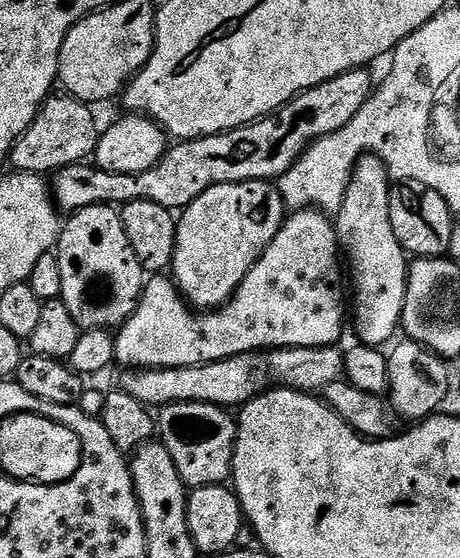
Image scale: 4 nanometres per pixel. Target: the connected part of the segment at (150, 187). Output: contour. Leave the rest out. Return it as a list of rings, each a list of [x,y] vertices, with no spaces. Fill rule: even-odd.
[[[366,69],[340,73],[340,77],[332,77],[332,81],[324,81],[324,85],[316,85],[307,91],[301,91],[295,99],[289,99],[279,111],[273,111],[254,123],[243,127],[237,127],[231,131],[225,131],[219,135],[209,135],[203,139],[187,139],[178,141],[167,150],[166,156],[152,169],[144,173],[116,173],[105,171],[103,167],[91,165],[89,162],[73,163],[62,167],[52,179],[52,194],[55,204],[62,213],[73,213],[91,207],[94,204],[105,203],[107,205],[125,205],[132,201],[156,201],[156,205],[164,205],[172,212],[185,209],[200,193],[212,189],[216,185],[228,185],[229,183],[243,183],[244,181],[256,181],[264,179],[277,181],[282,178],[292,165],[296,165],[298,158],[307,151],[320,137],[326,137],[328,133],[336,133],[336,129],[344,129],[356,113],[370,99],[371,92],[376,87],[376,79],[370,76]]]

